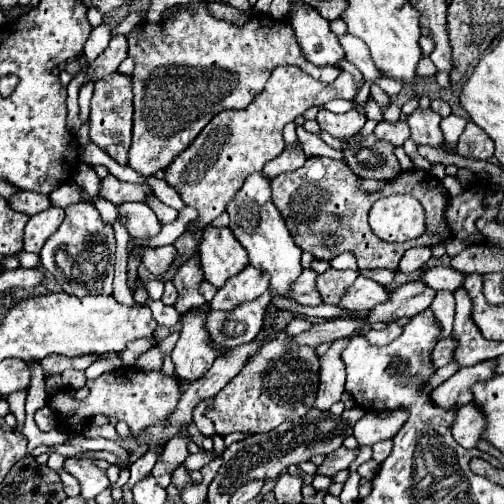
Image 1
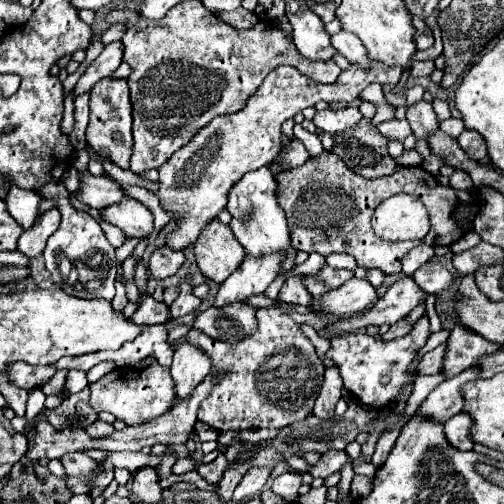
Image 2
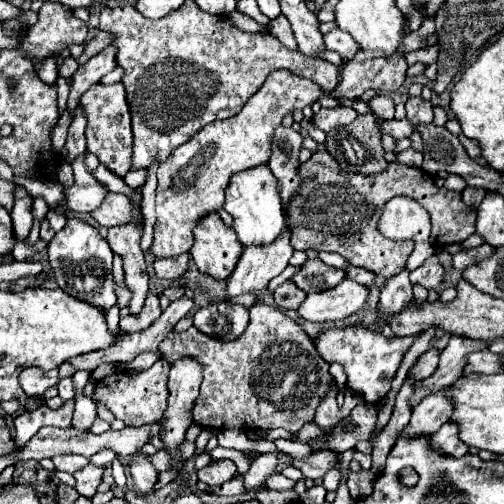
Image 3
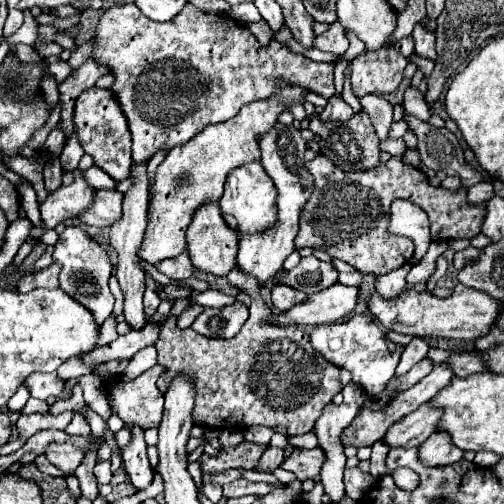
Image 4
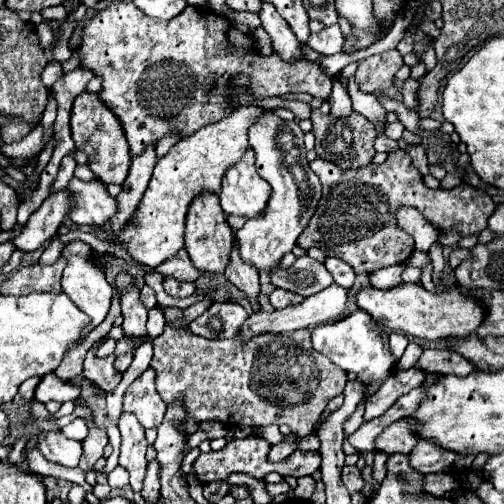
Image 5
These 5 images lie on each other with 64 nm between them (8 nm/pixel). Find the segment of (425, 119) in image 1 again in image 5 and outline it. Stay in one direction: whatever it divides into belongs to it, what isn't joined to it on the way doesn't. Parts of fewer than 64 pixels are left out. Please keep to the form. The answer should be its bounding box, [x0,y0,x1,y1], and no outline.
[402,78,420,112]

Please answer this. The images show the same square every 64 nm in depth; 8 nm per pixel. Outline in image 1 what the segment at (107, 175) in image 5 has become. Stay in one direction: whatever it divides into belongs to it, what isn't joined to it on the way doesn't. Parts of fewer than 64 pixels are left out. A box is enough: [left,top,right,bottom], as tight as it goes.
[90,72,132,164]

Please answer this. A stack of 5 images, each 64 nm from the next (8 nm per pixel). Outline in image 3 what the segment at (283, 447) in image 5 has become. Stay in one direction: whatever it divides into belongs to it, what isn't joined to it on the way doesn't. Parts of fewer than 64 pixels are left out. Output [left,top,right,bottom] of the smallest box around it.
[242,454,278,490]

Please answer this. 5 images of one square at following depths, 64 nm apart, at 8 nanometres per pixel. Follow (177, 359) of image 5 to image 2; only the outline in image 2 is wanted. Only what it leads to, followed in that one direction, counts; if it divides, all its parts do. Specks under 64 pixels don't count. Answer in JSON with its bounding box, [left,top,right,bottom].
[182,308,324,432]

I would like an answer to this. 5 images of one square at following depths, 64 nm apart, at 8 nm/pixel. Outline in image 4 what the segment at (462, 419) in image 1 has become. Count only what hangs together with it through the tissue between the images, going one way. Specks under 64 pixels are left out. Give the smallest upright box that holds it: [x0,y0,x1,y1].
[420,432,464,466]

